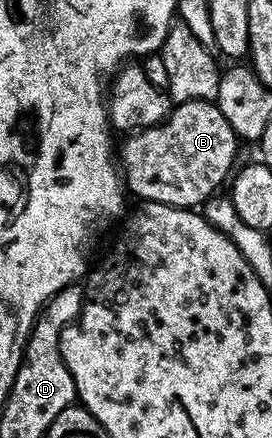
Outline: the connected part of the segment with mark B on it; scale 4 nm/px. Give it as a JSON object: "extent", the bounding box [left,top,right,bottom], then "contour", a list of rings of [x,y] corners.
{"extent":[118,101,238,209],"contour":[[[211,101],[177,104],[167,121],[125,137],[124,146],[118,149],[118,161],[126,174],[126,189],[144,203],[157,201],[176,209],[203,206],[219,190],[216,188],[229,180],[237,164],[238,136]]]}

